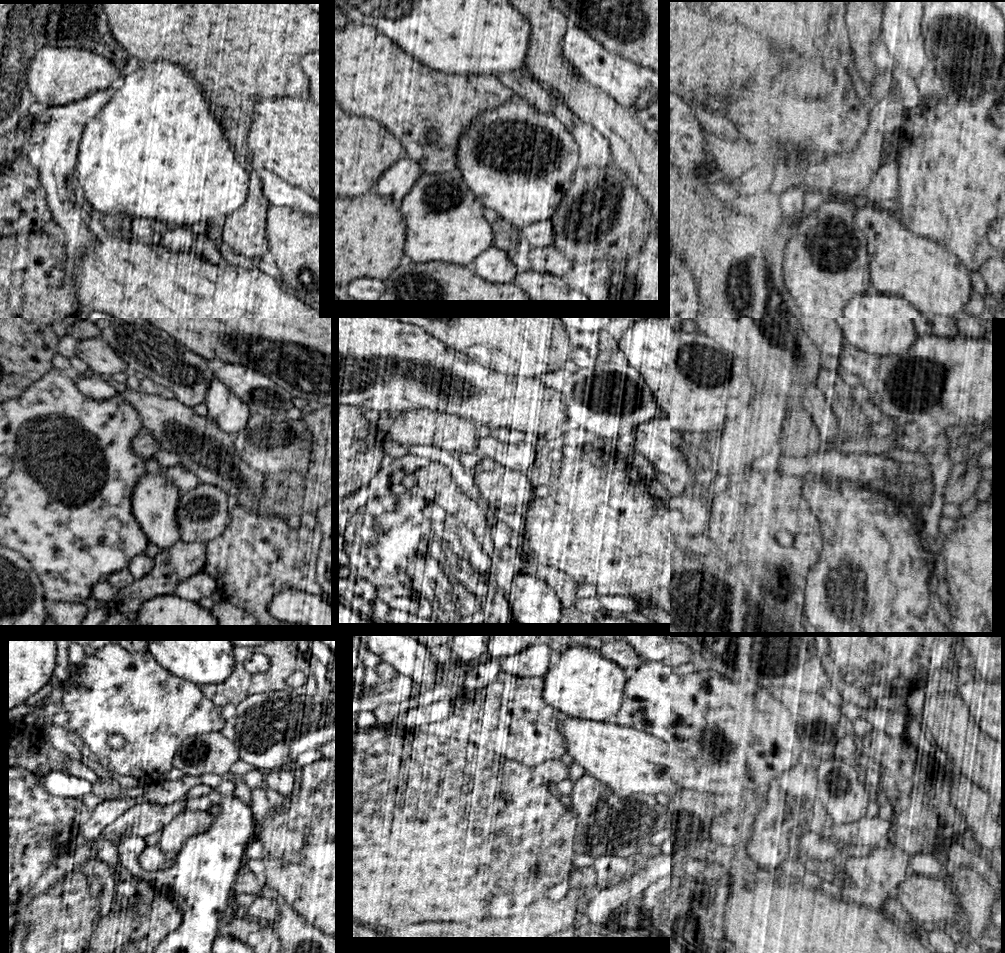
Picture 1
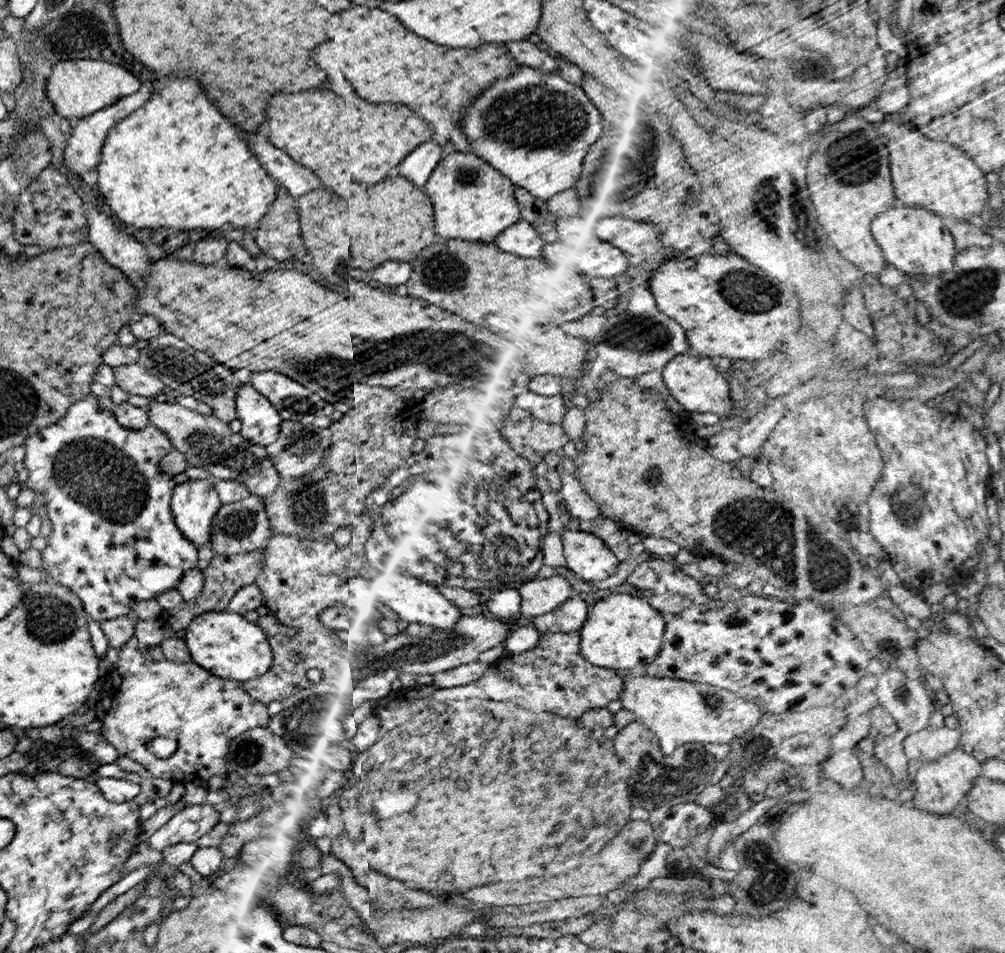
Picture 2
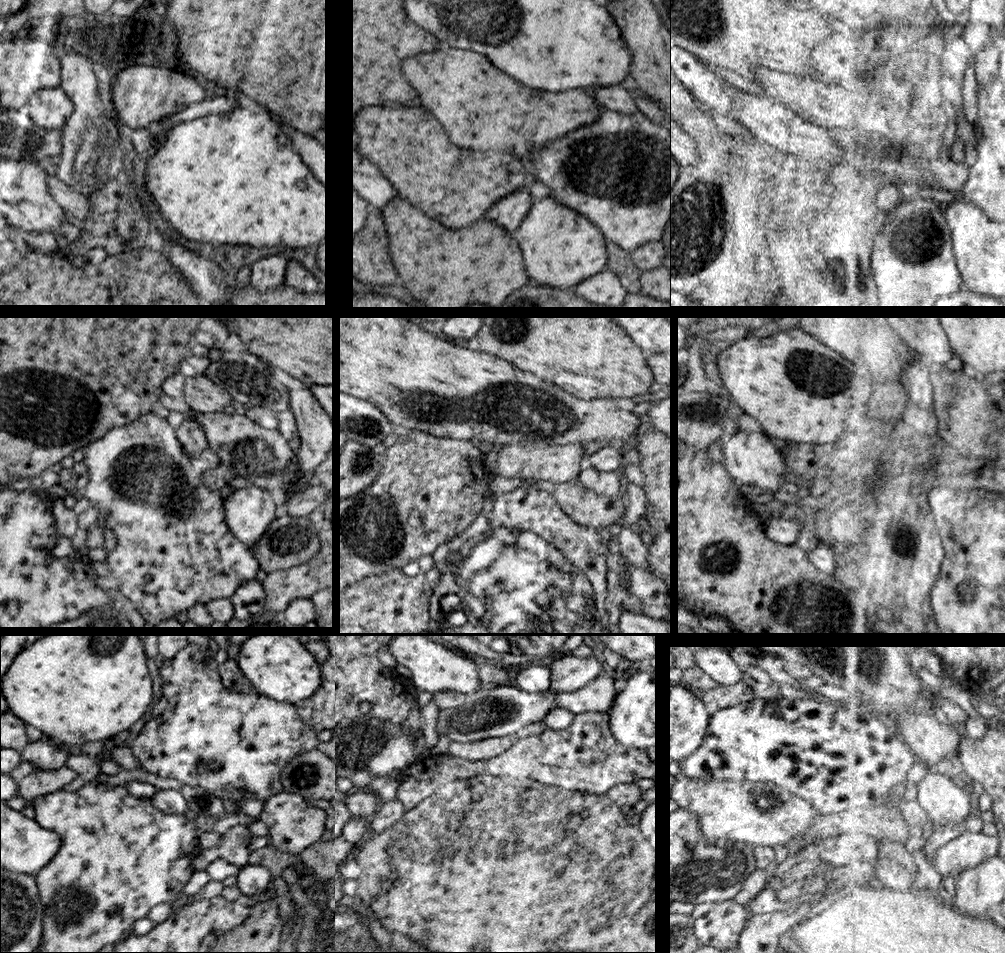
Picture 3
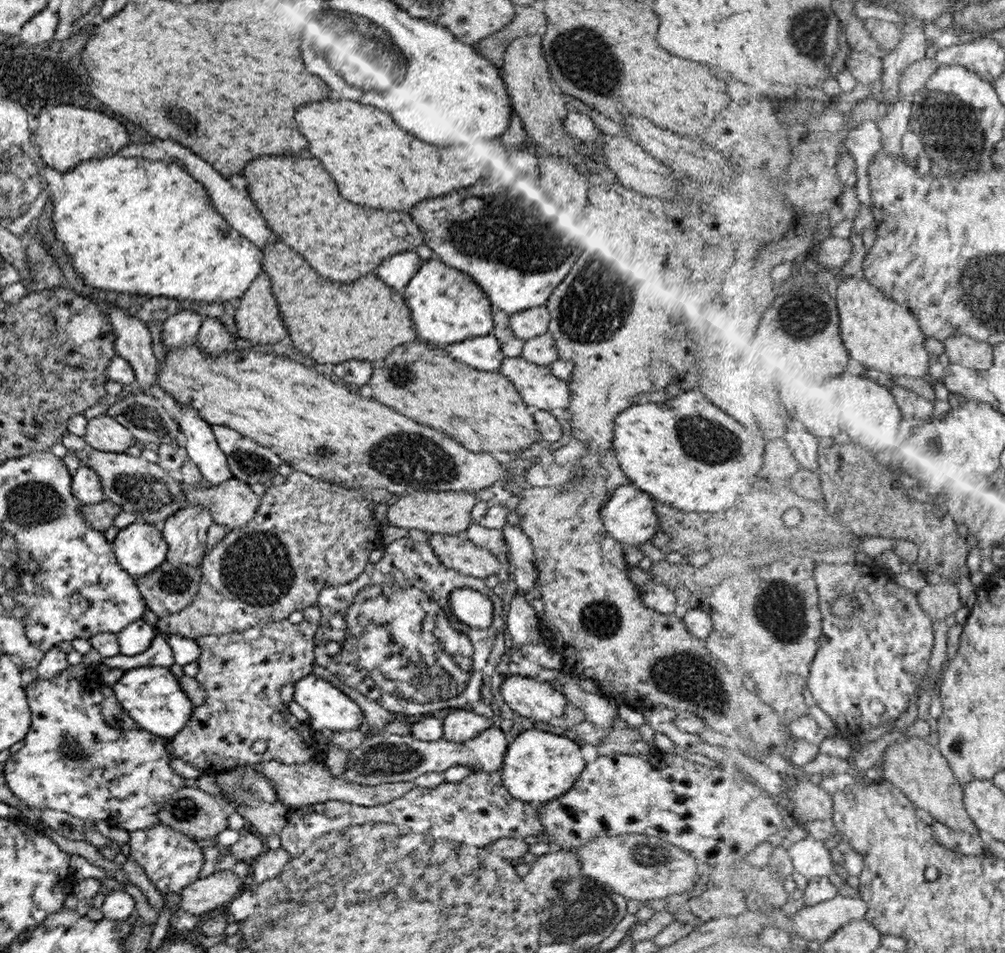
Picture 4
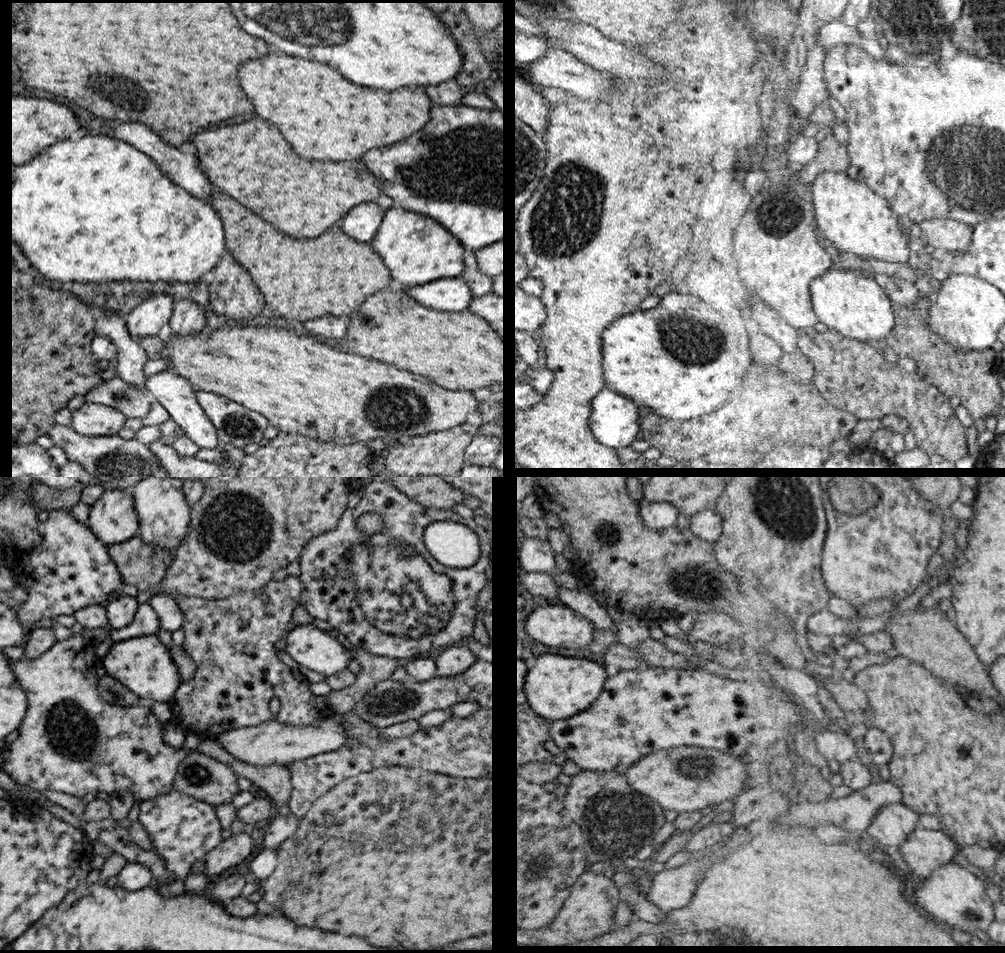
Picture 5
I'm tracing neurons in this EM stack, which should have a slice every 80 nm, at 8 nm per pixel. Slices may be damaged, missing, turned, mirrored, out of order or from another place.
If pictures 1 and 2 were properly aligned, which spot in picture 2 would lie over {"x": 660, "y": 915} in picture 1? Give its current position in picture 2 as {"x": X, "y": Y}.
{"x": 718, "y": 860}

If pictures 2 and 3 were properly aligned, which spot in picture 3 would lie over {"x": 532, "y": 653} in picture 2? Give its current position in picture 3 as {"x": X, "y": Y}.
{"x": 562, "y": 729}

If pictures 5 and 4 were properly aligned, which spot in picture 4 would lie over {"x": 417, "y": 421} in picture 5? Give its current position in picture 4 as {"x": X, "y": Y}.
{"x": 428, "y": 475}

